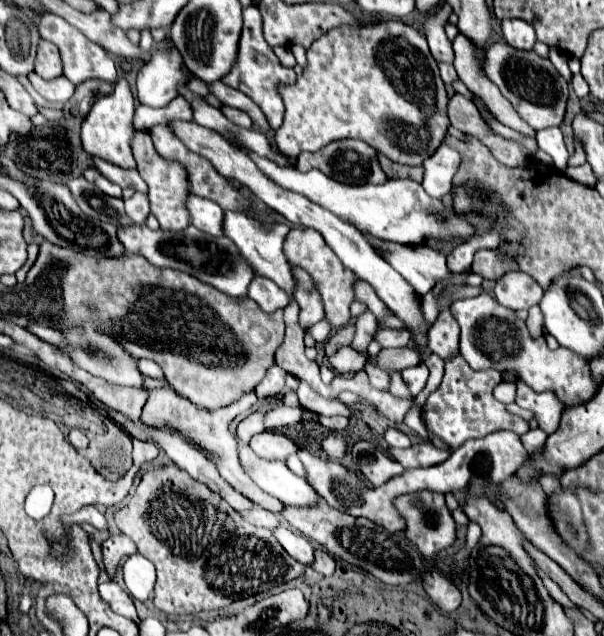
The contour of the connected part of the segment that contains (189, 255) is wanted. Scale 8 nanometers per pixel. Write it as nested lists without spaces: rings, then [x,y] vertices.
[[[126,225],[118,227],[118,239],[124,245],[126,253],[144,255],[156,267],[172,267],[184,271],[202,283],[224,291],[228,297],[246,297],[248,285],[254,279],[254,271],[250,263],[240,255],[238,247],[228,237],[212,237],[204,231],[198,231],[194,225],[184,231],[164,231],[164,229],[148,229],[148,225]]]

